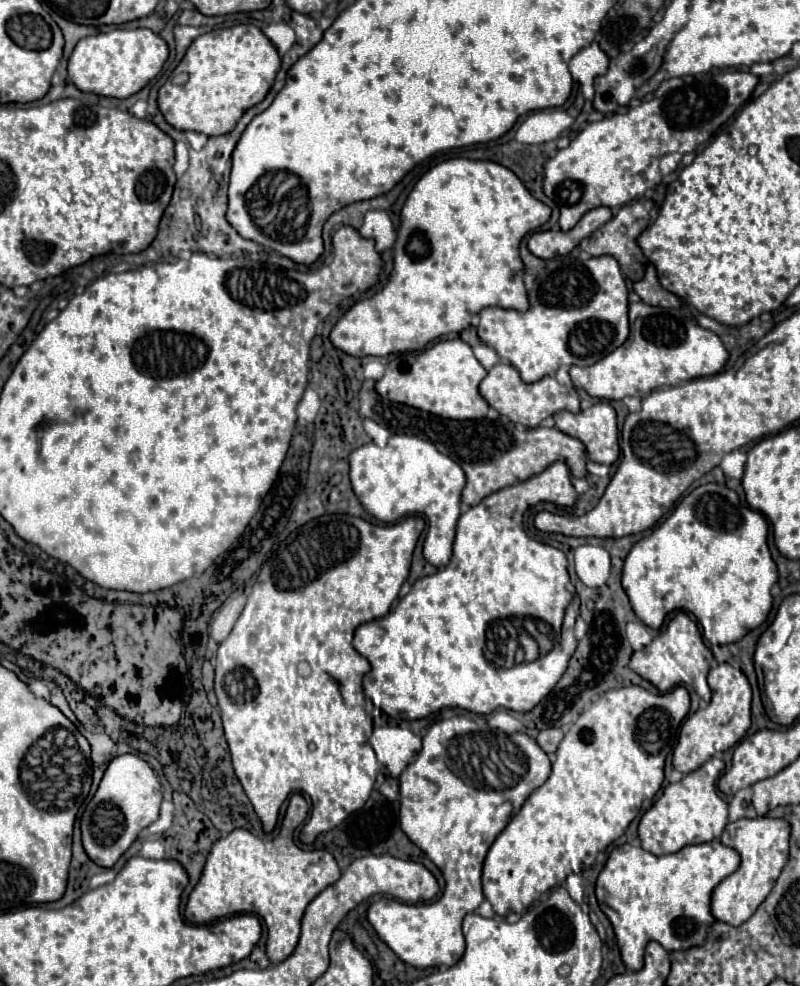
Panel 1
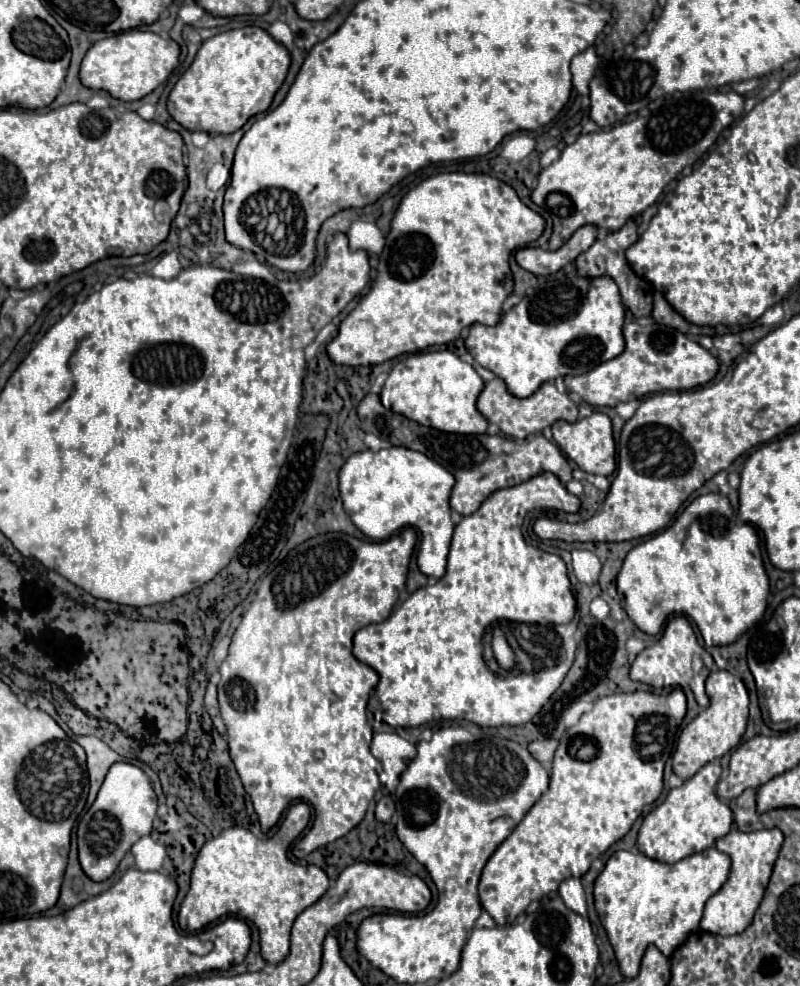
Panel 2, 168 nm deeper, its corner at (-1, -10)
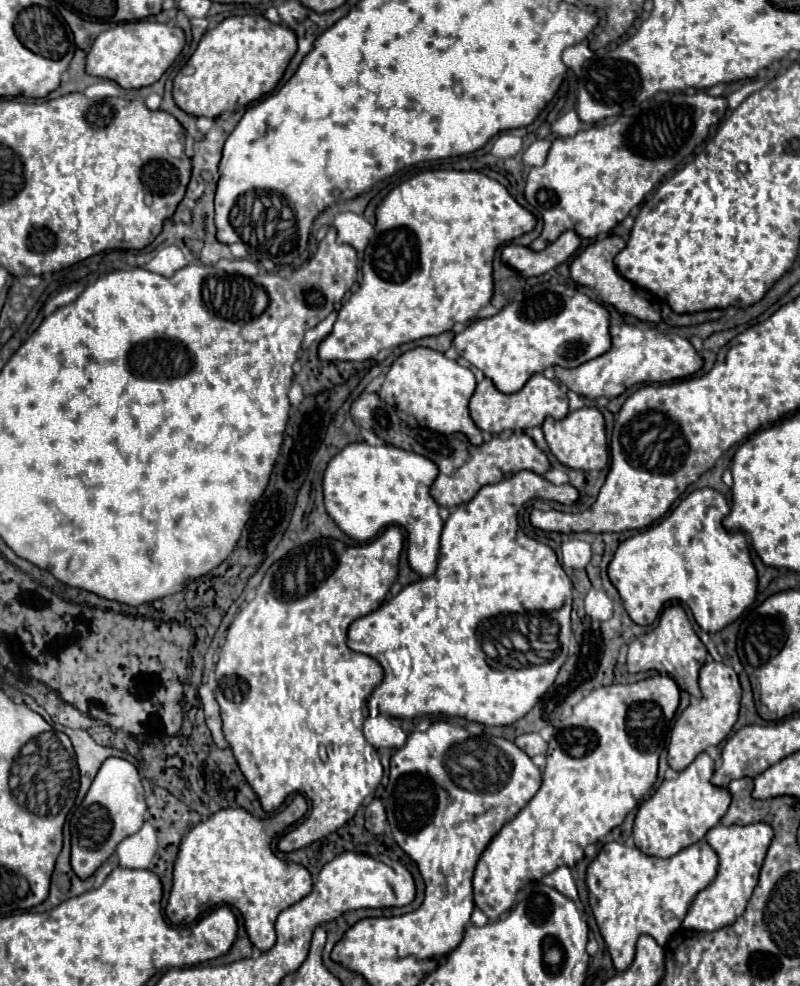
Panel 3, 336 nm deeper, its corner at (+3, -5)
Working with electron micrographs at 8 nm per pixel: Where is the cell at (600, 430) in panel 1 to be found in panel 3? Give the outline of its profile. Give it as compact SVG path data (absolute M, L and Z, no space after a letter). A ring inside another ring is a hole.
M582 407L578 411L570 411L564 419L556 421L548 417L542 425L546 443L550 453L570 469L582 471L600 471L608 465L608 445L604 433L604 417L596 407Z

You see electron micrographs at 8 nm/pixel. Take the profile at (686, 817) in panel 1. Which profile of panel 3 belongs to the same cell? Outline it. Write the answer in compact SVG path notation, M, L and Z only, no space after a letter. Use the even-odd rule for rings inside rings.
M700 753L684 771L678 773L676 779L664 781L656 793L640 805L634 819L632 839L642 853L652 857L672 857L688 845L700 841L708 829L720 823L730 805L730 791L728 787L712 785L712 773L714 761L708 753Z

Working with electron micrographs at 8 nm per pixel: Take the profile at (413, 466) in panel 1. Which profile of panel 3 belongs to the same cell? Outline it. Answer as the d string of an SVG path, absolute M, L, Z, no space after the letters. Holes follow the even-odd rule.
M350 443L340 453L336 453L322 479L322 493L324 493L324 507L326 513L334 519L334 523L358 543L370 541L388 525L398 525L408 535L408 563L410 567L422 575L430 577L436 571L438 563L438 549L440 549L440 533L442 533L442 519L438 515L438 503L430 497L430 485L434 483L438 475L438 467L412 451L398 449L394 445L382 445L382 447L370 447L368 443Z

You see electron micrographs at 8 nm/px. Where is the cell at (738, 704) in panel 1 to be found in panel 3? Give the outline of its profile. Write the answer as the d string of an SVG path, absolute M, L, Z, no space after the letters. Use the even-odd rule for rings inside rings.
M706 661L700 669L700 689L702 689L702 699L698 701L698 705L690 705L680 713L670 735L668 765L674 771L686 769L696 759L698 753L706 751L706 747L724 741L738 719L742 689L738 683L738 675L732 667L718 661Z

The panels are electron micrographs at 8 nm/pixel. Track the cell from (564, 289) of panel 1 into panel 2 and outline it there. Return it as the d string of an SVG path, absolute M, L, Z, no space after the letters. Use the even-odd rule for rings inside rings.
M564 270L544 278L544 286L536 288L534 294L524 296L520 304L510 308L502 322L495 326L472 324L470 334L466 338L468 352L496 376L500 376L508 390L518 398L532 396L540 384L552 382L558 376L568 374L586 374L598 364L612 360L624 348L622 324L624 324L624 306L618 292L616 282L610 276L596 276L596 278L582 278L578 274L570 276Z

